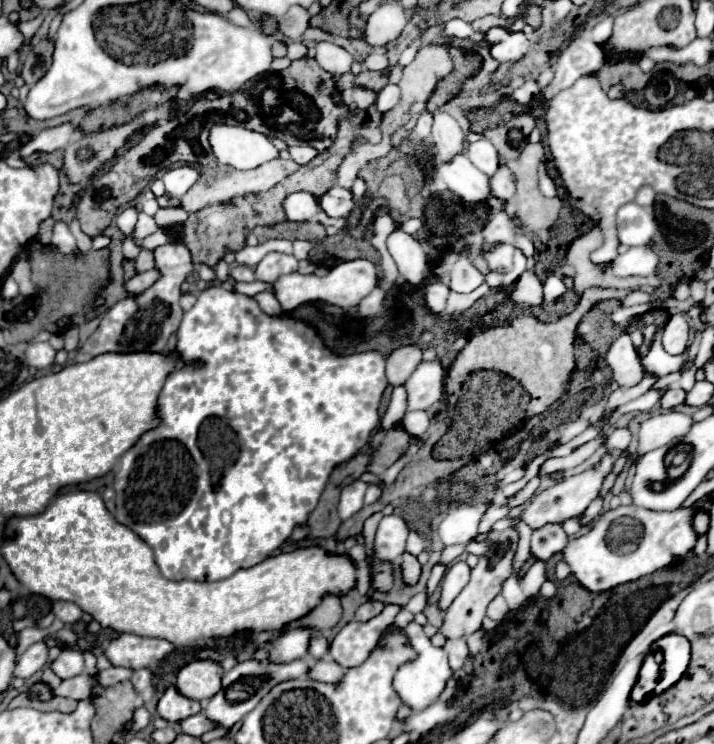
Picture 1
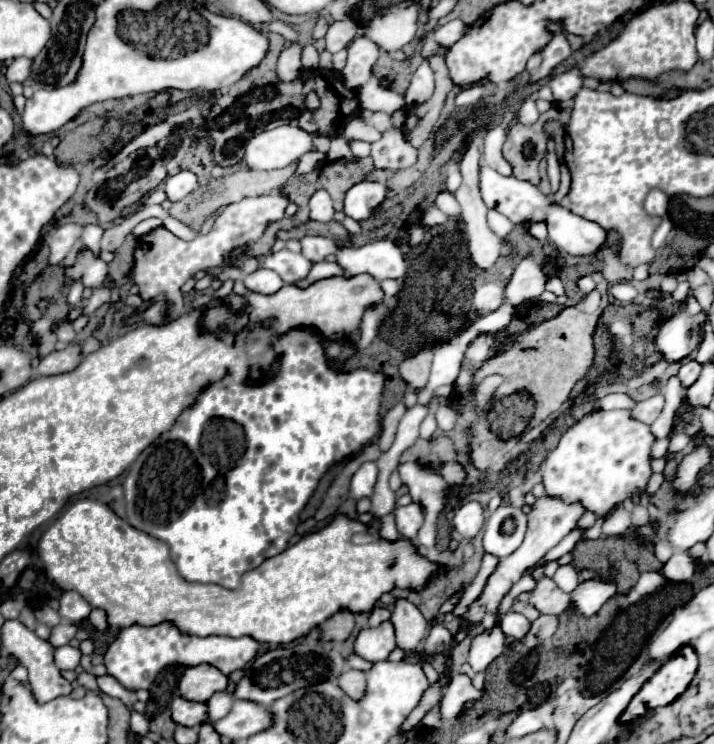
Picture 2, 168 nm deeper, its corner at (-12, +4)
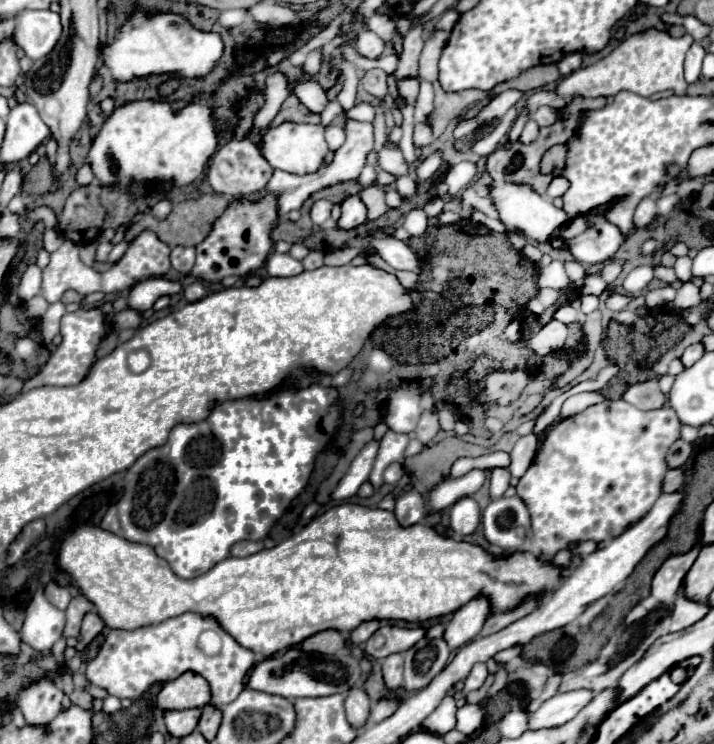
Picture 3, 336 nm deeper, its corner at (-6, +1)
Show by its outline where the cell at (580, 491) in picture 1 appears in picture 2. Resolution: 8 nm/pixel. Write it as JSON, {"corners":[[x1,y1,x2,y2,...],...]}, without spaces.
{"corners":[[542,496,536,500,532,510,528,512,528,532,526,532,524,542,520,544,520,548,516,548,516,552,512,552,506,558,500,558,498,566,494,568,494,572,490,574,490,578,482,590,486,616,494,616,498,612,500,602,510,592,510,588,524,576,526,570,530,570,534,564,538,564,542,560,542,556,550,548,554,548,576,526,576,522,582,514,584,514,584,510,580,504,564,504,560,498,550,498,550,496]]}

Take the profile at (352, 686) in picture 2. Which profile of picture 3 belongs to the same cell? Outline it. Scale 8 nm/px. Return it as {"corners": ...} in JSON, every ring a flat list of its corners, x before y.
{"corners":[[358,685,350,687,346,699,344,699,344,707,346,707,346,717,354,727,362,727,362,723,368,719,370,713,370,697,366,695,366,691]]}

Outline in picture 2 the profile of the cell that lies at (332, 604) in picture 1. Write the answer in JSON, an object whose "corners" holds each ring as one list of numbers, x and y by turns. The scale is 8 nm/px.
{"corners":[[342,610,338,614,334,614,330,620,326,620,324,624,320,624,320,642,334,642,334,644,340,644,344,642,352,630,354,630,354,614]]}

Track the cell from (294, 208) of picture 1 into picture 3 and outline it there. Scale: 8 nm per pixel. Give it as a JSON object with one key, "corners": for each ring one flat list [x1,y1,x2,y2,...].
{"corners":[[318,199,312,209,310,209,310,217,312,217,312,223,314,225,324,225,328,219,330,219,330,209,332,209,332,203,326,201,326,199]]}

